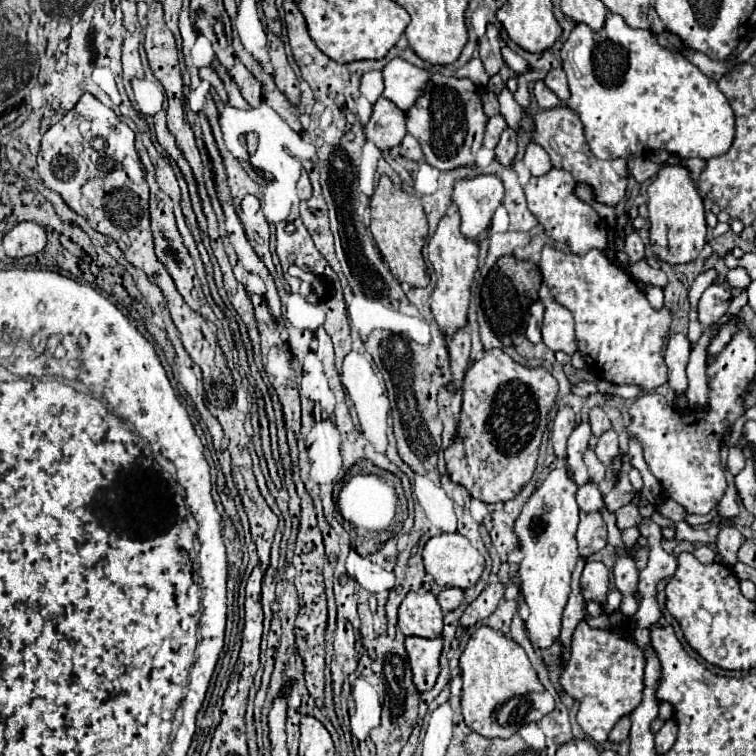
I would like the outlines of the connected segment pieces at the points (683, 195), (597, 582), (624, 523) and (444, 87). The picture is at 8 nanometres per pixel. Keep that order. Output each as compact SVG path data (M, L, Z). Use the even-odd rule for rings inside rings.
M663 166L647 188L649 208L649 242L655 256L667 264L693 262L705 246L705 210L703 198L689 172L683 166Z
M589 560L583 568L583 574L581 574L581 594L583 594L583 598L587 602L595 600L603 606L605 600L607 600L607 592L609 592L609 570L605 568L603 562Z
M627 504L623 508L619 508L615 512L615 518L617 518L617 528L625 530L625 528L631 528L631 526L637 526L641 522L641 516L639 516L639 508L637 504Z
M433 74L425 96L407 110L407 130L421 144L425 162L437 170L473 166L475 156L483 146L487 120L479 86L475 86L469 78L459 80L445 74Z

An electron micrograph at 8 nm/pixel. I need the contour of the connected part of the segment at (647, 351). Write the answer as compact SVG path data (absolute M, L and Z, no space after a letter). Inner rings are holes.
M545 246L539 266L545 284L551 288L553 300L565 306L575 318L577 348L591 374L611 384L637 384L643 390L655 390L667 382L667 366L663 362L661 350L671 324L669 308L663 306L661 310L655 310L645 298L645 292L637 286L637 280L631 280L631 276L623 268L611 264L607 256L599 250L591 250L585 256L577 256L565 254L553 246Z

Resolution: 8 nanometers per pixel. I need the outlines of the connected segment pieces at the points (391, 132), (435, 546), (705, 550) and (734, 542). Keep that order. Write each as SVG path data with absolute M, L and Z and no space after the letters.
M379 98L373 106L373 116L365 126L365 136L373 142L379 150L387 152L401 144L405 130L405 114L389 100Z
M459 532L429 538L423 562L441 588L471 588L483 572L483 556Z
M703 544L703 546L697 546L693 554L695 554L697 560L703 562L703 564L709 564L709 562L715 560L715 550L713 550L711 546L705 546L705 544Z
M721 526L719 534L717 534L717 548L719 548L719 554L723 558L723 564L727 566L735 566L737 562L737 550L743 542L743 536L737 528L733 526Z

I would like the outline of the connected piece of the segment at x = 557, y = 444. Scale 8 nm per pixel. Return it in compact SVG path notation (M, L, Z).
M569 406L559 408L553 426L551 426L551 444L555 450L555 456L559 460L565 460L565 448L567 448L567 438L575 428L575 414Z

